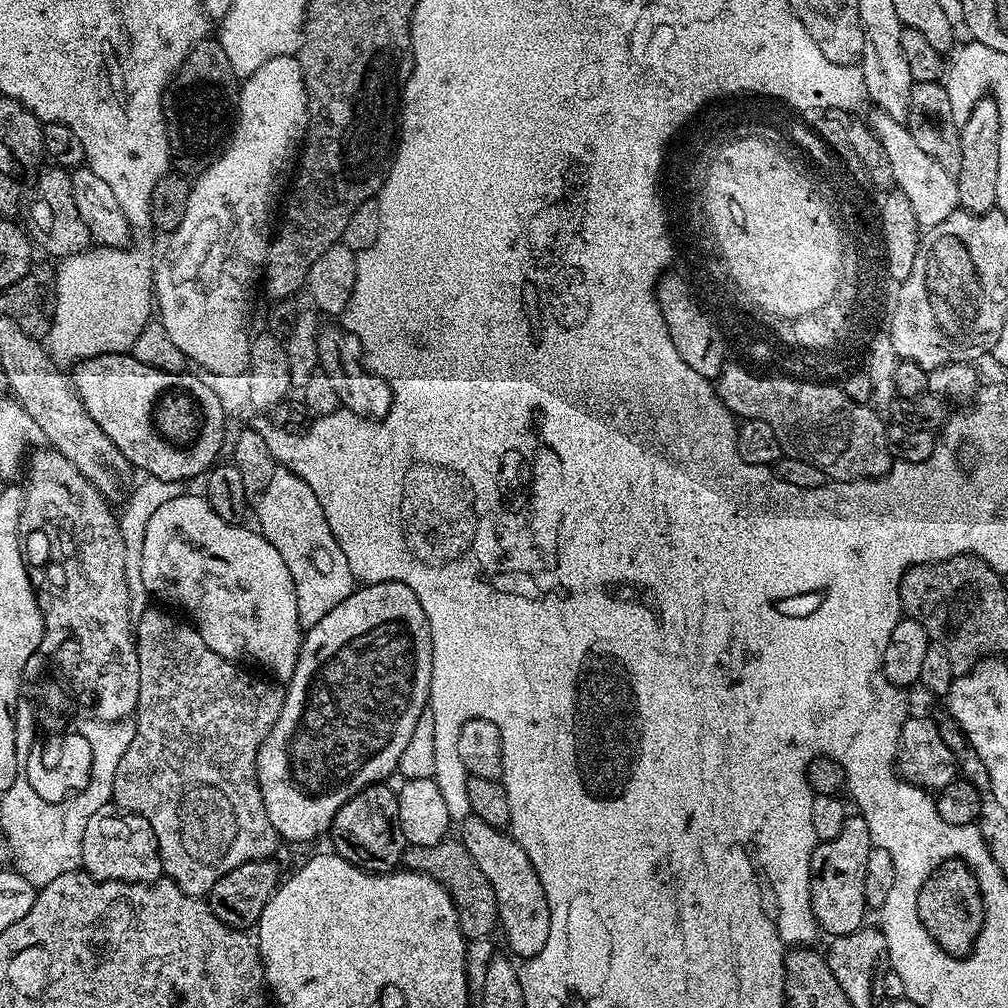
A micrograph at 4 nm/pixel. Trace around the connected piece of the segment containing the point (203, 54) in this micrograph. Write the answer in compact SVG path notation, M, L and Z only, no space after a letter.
M205 38L192 47L190 54L180 64L170 85L171 91L176 91L180 99L180 117L169 119L168 151L170 164L179 175L185 178L195 178L207 170L220 157L226 147L226 141L234 127L234 113L238 108L238 77L230 70L230 61L226 59L226 50L222 50L219 39Z

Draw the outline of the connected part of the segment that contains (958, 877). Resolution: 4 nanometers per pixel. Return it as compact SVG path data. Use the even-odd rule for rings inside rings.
M944 860L923 883L918 894L918 918L930 936L948 953L971 951L984 923L984 898L980 883L964 860Z

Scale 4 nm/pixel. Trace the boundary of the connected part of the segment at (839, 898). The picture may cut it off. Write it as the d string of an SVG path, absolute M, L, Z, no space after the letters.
M859 814L849 815L847 822L835 838L819 841L812 852L812 877L810 878L810 902L812 913L816 919L816 927L821 933L829 932L829 937L845 936L865 927L864 912L868 908L866 902L866 858L870 858L872 849L870 826Z

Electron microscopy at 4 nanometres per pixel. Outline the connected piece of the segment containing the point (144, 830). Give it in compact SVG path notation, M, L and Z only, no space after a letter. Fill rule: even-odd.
M105 810L86 822L86 834L82 834L82 868L95 880L131 884L153 884L164 876L158 842L150 822L123 810Z

